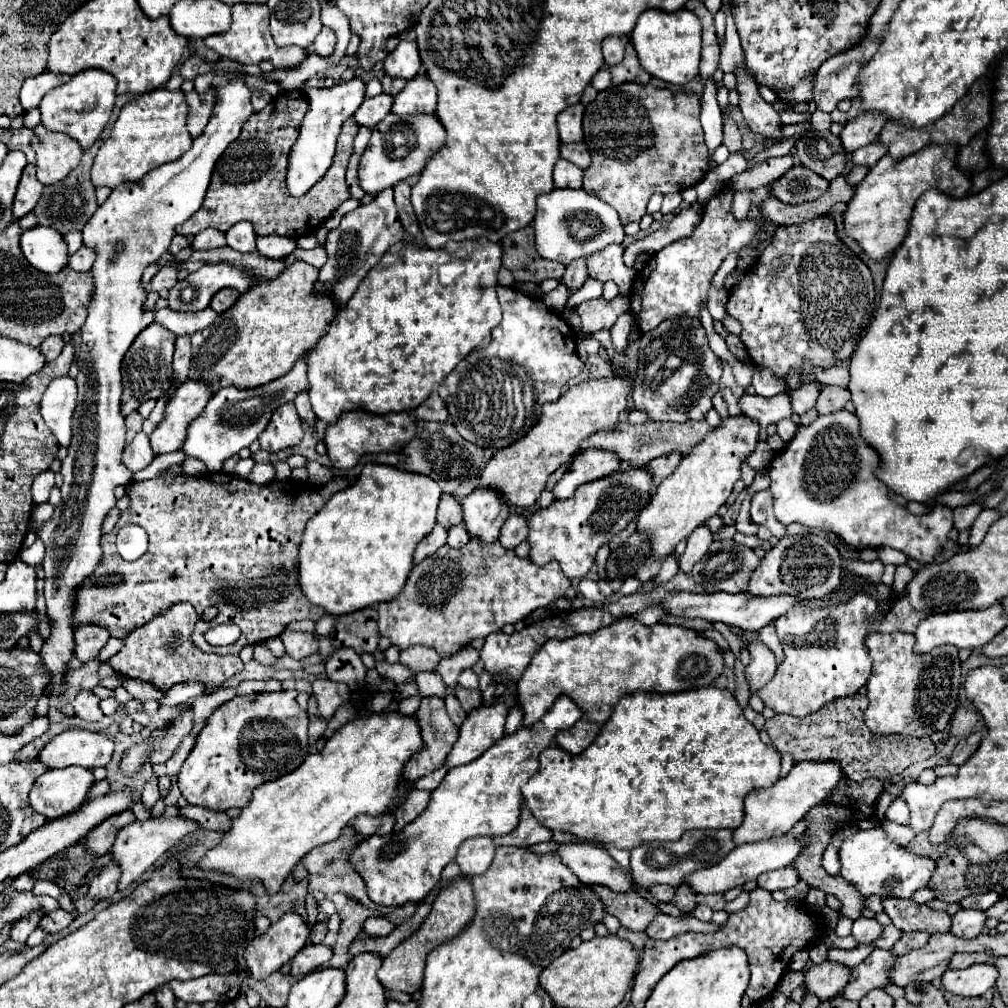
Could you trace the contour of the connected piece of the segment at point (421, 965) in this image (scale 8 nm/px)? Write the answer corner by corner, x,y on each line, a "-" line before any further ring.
457,879
451,885
447,885
445,889
441,889
437,899
433,901
433,911
429,913
425,923
419,927
419,931
415,931
409,939
405,939
405,943
401,943
395,951
391,951
383,959
383,965
377,971
377,979
383,983
383,987
393,989
393,991
403,991
403,993
419,991
421,983
423,983
423,969
425,969
427,955
435,947
443,945
445,941
451,941
453,935
457,937
471,923
473,917
475,917
473,887
471,887
469,879

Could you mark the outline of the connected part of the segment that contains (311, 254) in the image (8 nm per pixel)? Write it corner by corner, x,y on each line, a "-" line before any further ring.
317,247
310,250
296,248
285,261
287,261
287,265
291,265
296,260
305,261
320,269
326,263
327,252
324,247

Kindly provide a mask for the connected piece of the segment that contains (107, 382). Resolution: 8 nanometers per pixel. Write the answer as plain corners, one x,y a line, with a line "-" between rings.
215,71
213,85
219,87
217,91
217,101
215,101
215,111
213,117
209,119
209,125
203,135
193,139
193,147
185,151
177,161
165,163
157,169
153,169
149,175
145,175
139,181
133,183
123,183
121,187
115,187
113,193
107,197
103,205
93,213
93,217
85,223
81,229
83,235
83,245
91,247
97,253
97,259
91,267
93,273
93,293
91,293
91,303
89,303
89,315
85,325
79,331
79,351
75,351
75,363
79,367
77,375
77,407
73,413
73,439
67,447
67,457
61,463
61,475
63,475
63,485
61,485
61,503
55,507
55,515
51,521
35,525
29,523
29,531
35,533
43,543
45,543
45,559
43,559
43,569
45,569
45,599
47,599
47,615
51,619
51,635
45,639
39,657
45,667
45,671
51,675
47,695
63,695
67,691
67,681
65,675
69,671
69,661
73,657
75,649
75,623
73,623
73,611
75,611
75,591
85,583
85,579
97,569
97,565
103,559
103,549
101,549
101,525
105,515
115,507
115,487
127,485
133,477
133,473
123,465
121,453
125,449
125,417
121,415
121,361
135,341
135,337
153,323
153,313
167,307
167,299
160,298
156,304
148,311
143,311
143,303
147,299
147,289
141,285
141,275
147,265
155,263
163,253
169,251
171,239
177,235
175,227
179,223
185,223
203,203
205,191
209,187
209,179
213,173
213,167
217,159
223,155
223,151
229,147
231,141
239,137
243,121
255,113
251,105
251,91
245,87
241,79
227,81
227,75
223,71

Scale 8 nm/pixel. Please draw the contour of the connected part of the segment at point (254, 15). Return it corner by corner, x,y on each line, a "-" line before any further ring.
241,3
233,5
233,23
229,31
209,35
205,39
205,45
209,49
215,49
221,57
231,57
233,61
239,63
261,63
271,61
275,67
293,67
305,59
305,51
299,47
277,47
273,43
273,37
269,33
269,9
265,5
251,5
251,3

